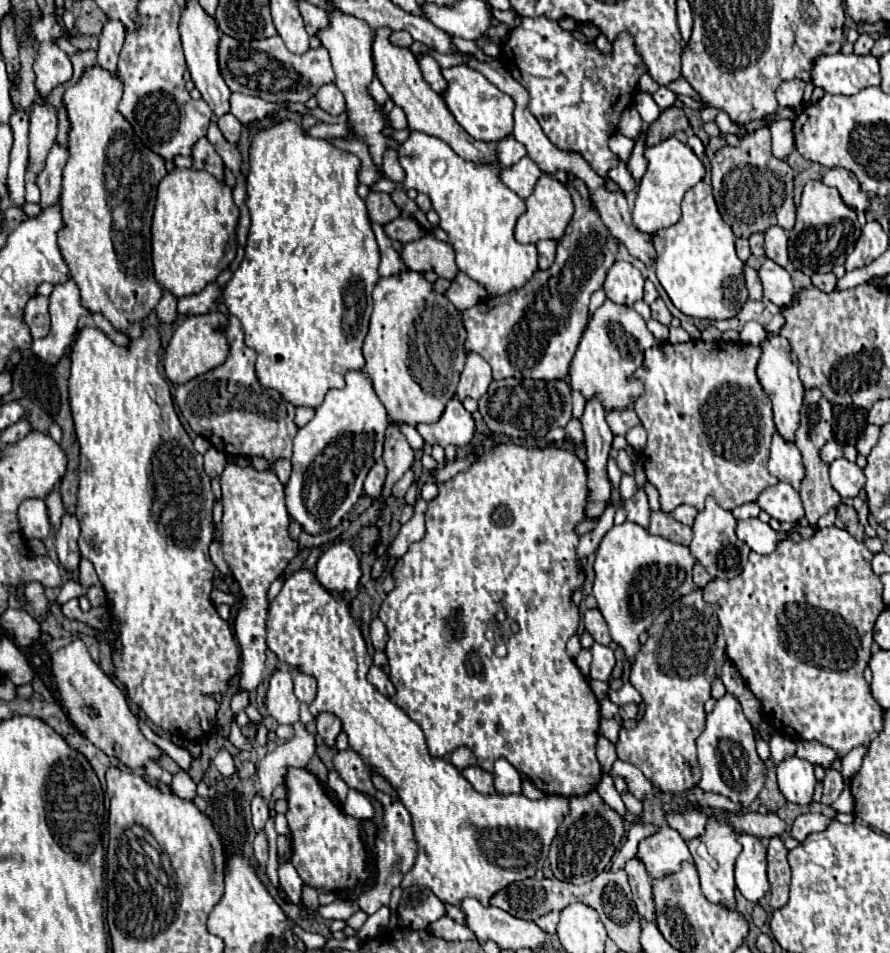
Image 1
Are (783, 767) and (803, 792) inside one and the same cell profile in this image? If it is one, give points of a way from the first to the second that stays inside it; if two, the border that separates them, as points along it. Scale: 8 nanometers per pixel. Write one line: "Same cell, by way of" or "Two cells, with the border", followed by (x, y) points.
Same cell, by way of (792, 785), (802, 791)

